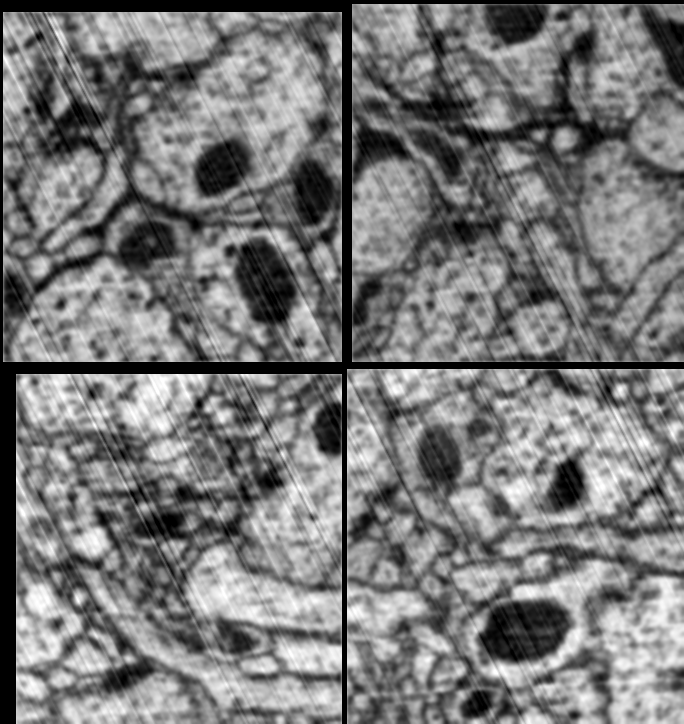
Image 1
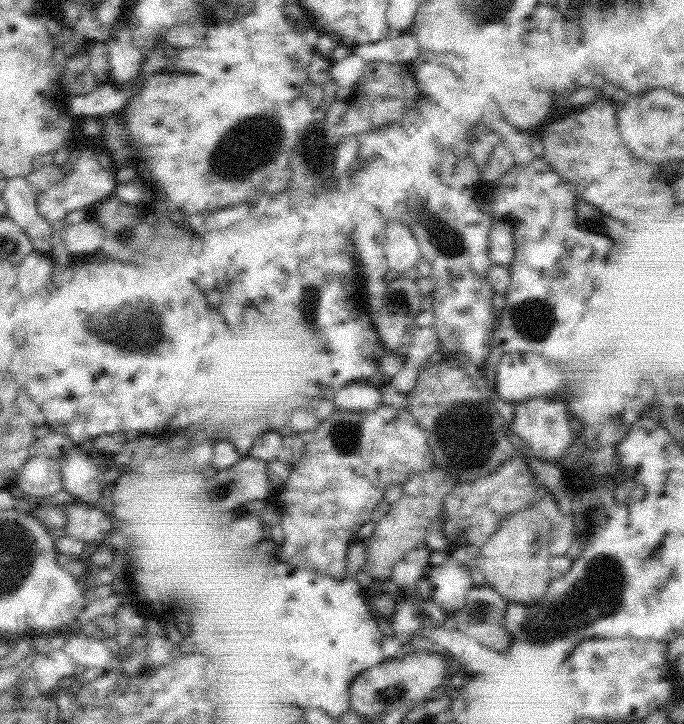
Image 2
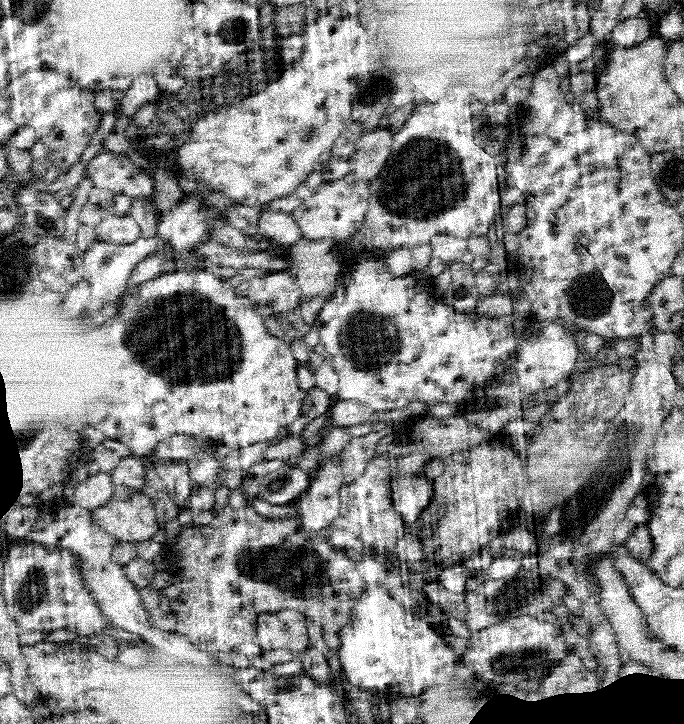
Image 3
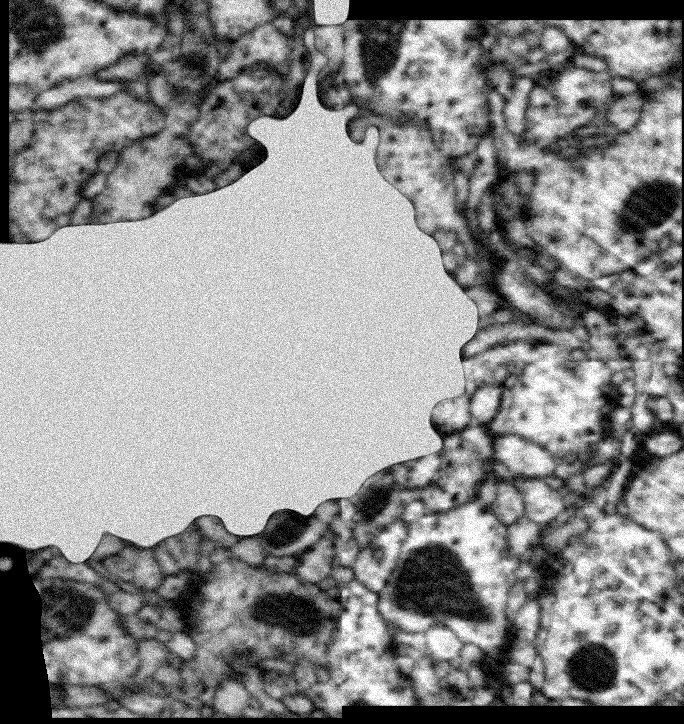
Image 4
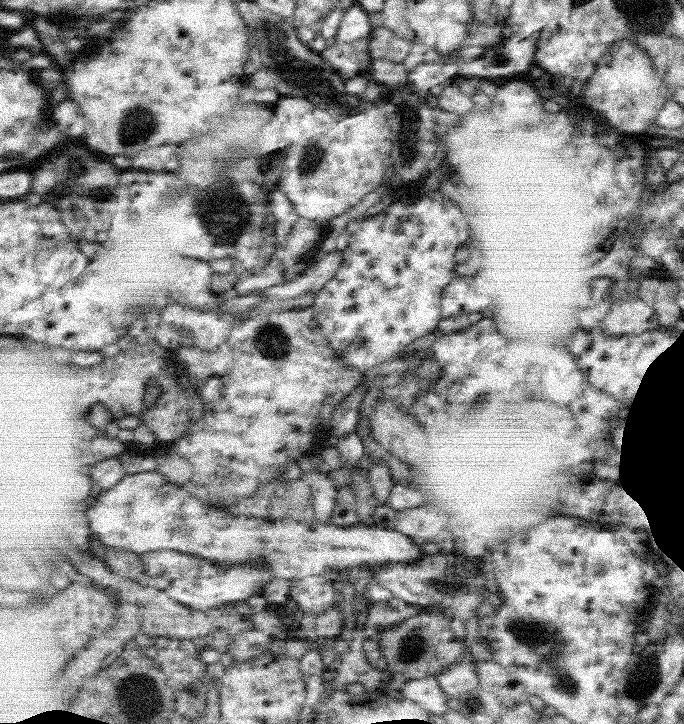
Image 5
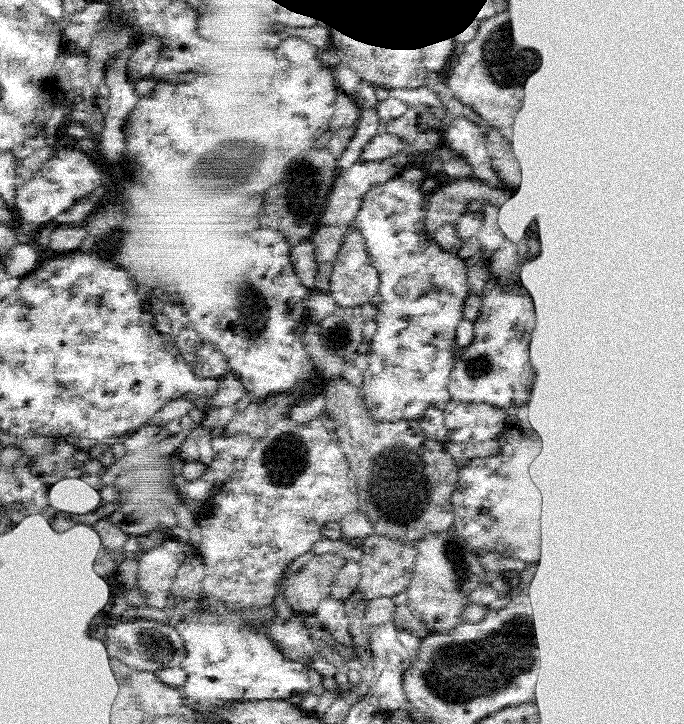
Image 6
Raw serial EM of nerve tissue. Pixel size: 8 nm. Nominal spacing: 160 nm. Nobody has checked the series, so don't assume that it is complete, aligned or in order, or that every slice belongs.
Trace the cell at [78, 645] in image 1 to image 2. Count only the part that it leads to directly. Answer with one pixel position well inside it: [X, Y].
[89, 653]

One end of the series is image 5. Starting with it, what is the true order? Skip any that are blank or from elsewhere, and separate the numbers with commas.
5, 1, 6, 2, 4, 3

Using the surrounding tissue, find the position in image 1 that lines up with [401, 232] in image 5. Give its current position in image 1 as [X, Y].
[449, 287]

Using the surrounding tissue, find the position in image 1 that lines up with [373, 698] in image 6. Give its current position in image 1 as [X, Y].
[434, 665]

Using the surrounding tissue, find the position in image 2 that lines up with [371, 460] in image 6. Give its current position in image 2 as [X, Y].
[433, 422]

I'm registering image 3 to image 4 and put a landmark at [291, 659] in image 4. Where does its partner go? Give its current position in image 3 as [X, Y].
[291, 613]

